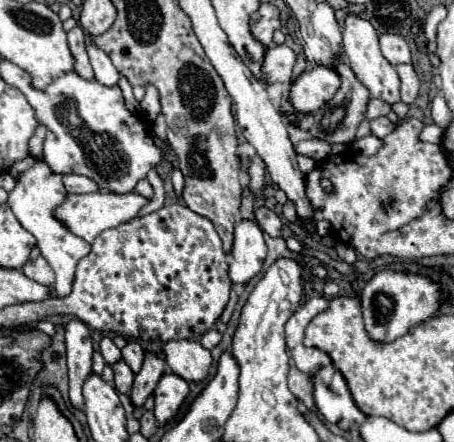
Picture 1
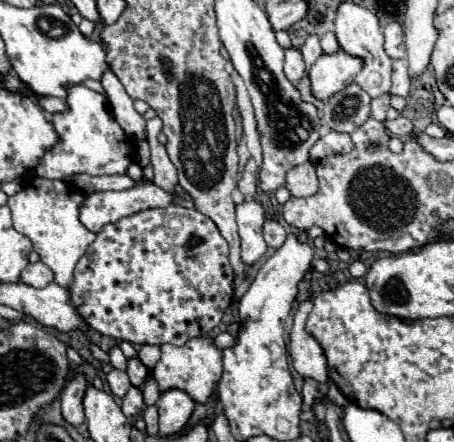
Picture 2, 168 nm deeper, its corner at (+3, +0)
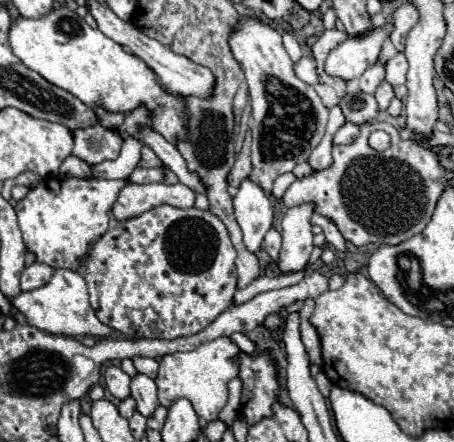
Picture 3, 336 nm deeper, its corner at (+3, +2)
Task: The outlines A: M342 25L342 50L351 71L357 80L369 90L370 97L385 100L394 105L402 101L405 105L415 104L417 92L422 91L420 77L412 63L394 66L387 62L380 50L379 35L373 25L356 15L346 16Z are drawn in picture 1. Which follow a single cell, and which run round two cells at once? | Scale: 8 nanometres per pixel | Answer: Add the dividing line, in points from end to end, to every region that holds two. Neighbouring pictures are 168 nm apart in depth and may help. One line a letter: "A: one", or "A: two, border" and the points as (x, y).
A: two, border (394, 66), (400, 82), (399, 94), (401, 100)

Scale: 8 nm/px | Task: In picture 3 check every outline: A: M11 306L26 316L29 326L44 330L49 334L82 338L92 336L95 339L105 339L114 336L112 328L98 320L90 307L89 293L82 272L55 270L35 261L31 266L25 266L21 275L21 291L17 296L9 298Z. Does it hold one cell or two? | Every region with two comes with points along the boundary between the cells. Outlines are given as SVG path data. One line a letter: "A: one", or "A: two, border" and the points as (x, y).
A: two, border (55, 271), (47, 282), (40, 287), (21, 291)

